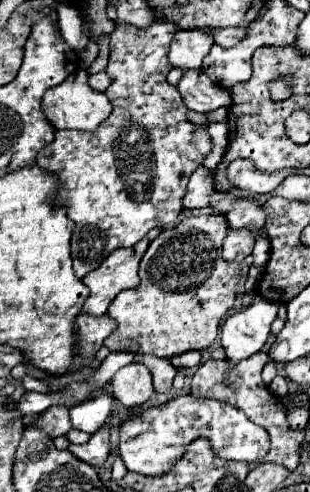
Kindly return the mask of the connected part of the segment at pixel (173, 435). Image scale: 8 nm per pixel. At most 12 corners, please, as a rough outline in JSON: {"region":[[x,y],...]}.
{"region":[[189,394],[121,424],[127,470],[163,476],[209,438],[225,460],[259,462],[267,432],[221,400]]}

